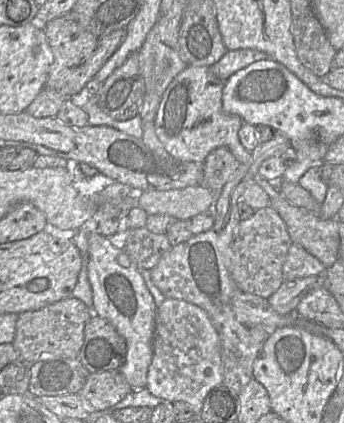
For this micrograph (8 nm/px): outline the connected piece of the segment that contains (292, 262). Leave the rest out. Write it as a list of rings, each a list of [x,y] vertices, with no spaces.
[[[292,243],[283,264],[283,279],[293,280],[308,276],[322,276],[326,267],[303,247]]]

